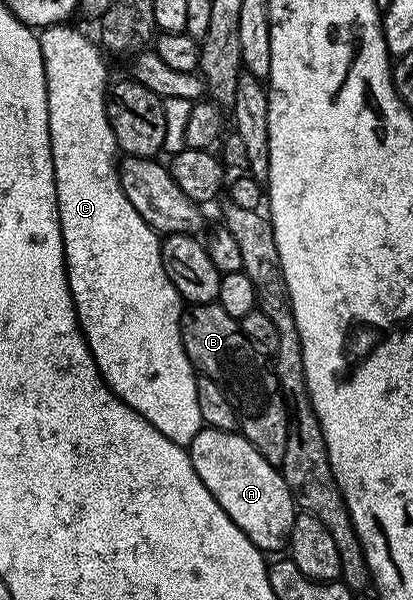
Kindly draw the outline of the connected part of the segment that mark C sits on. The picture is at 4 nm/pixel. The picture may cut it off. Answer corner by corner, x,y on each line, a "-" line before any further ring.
59,24
57,26
47,26
41,31
38,39
42,49
42,59
44,60
44,72
46,73
46,91
48,92
48,128
50,129
50,151
52,152
52,164
54,165
54,183
56,184
56,196
58,197
58,223
62,233
62,243
66,253
66,279
70,285
70,295
74,301
74,311
78,314
78,326
82,329
82,335
86,338
88,348
96,360
96,368
102,379
106,382
106,387
114,393
121,402
128,404
148,424
152,424
168,440
176,444
189,447
190,442
200,431
203,430
202,417
200,416
200,404
196,401
196,384
198,378
194,365
188,360
188,356
182,347
182,316
184,313
184,299
178,290
168,280
168,272
164,272
164,260
162,259
162,243
160,236
148,223
132,208
132,203
128,201
128,196
124,196
119,167
116,163
120,158
120,151
116,144
116,136
112,132
112,124
106,115
106,66
102,63
103,51
97,45
93,46
84,35
78,30
73,30
70,24

